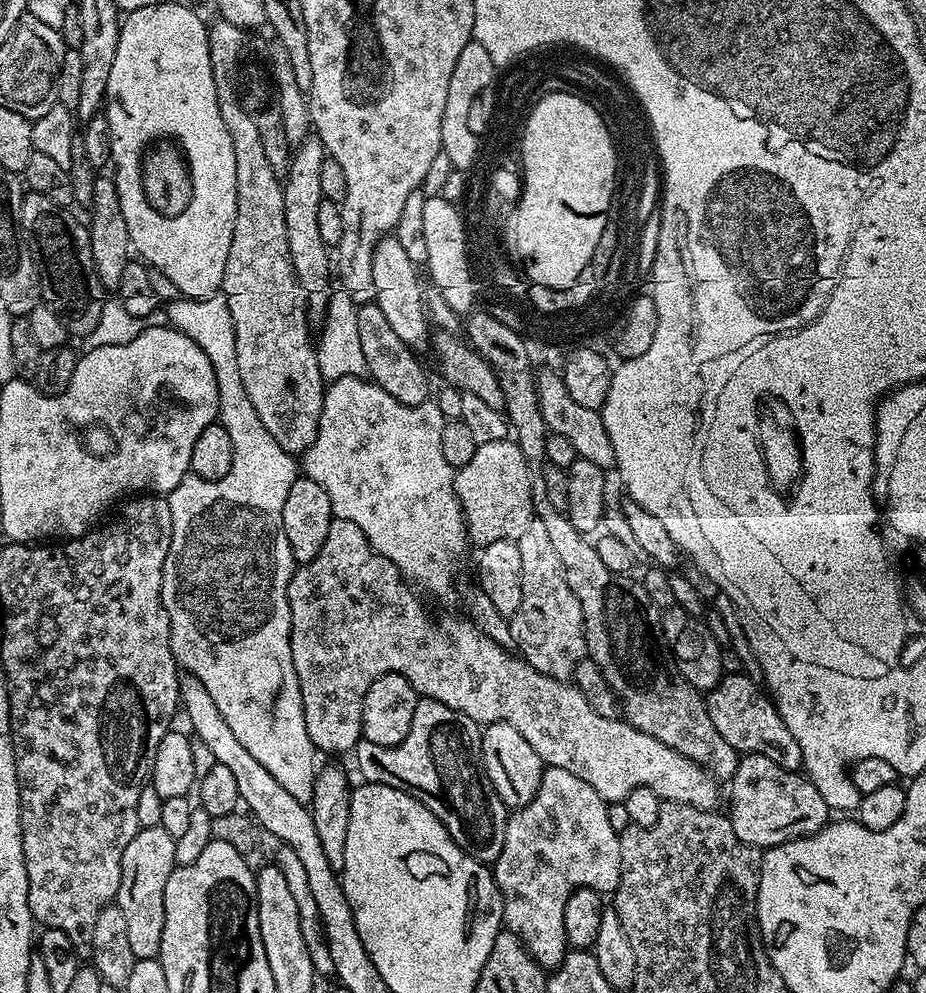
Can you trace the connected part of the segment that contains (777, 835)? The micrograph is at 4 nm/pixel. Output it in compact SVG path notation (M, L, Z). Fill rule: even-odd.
M749 752L740 756L730 781L732 812L730 819L734 834L753 850L767 850L799 836L809 836L823 828L830 820L830 809L822 802L822 794L814 790L807 775L791 772L778 762L770 762L762 754Z

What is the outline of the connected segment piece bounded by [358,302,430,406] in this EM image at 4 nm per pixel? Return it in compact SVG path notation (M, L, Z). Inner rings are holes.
M375 302L359 305L358 335L362 354L366 358L368 376L373 384L377 384L382 390L386 390L386 394L390 394L390 398L398 398L398 402L406 406L429 403L428 376L416 357L419 355L406 342L402 342L402 338L398 338L398 333L391 328L390 322L382 315L382 310L378 310Z

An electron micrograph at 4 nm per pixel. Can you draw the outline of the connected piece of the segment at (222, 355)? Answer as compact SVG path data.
M217 294L201 300L175 299L169 302L168 308L166 307L167 319L170 321L171 327L180 329L194 342L198 342L198 346L202 346L206 358L210 358L210 362L214 366L214 374L218 382L218 394L220 395L218 422L226 430L226 434L230 434L230 442L234 442L236 463L232 466L232 472L226 474L226 478L203 480L189 474L182 478L182 482L178 482L178 486L173 492L167 493L172 533L170 534L170 550L166 554L164 573L162 574L162 602L166 606L166 614L170 618L172 652L176 655L177 665L185 673L196 676L198 682L210 694L210 698L214 698L214 706L218 706L222 718L226 718L226 722L232 733L238 738L238 742L242 742L242 746L246 746L246 750L250 750L250 755L261 766L266 766L266 770L270 770L270 774L274 774L274 778L278 778L279 784L289 794L294 794L294 798L298 798L298 802L308 804L314 794L314 782L318 771L318 763L316 764L318 750L310 742L310 734L306 734L306 718L302 714L302 694L298 686L298 678L294 674L294 662L290 654L288 587L294 571L294 561L290 550L290 542L286 542L286 530L282 526L282 506L286 506L286 494L290 494L290 486L294 486L294 482L298 478L298 464L297 461L296 464L292 461L295 460L293 453L282 450L282 446L278 446L278 442L274 442L274 438L270 438L270 430L266 430L266 426L262 426L262 418L258 418L258 410L254 410L254 402L250 402L250 398L246 394L246 386L242 386L242 374L238 374L238 350L234 338L234 318L230 318L230 306L226 306L226 298L223 294Z

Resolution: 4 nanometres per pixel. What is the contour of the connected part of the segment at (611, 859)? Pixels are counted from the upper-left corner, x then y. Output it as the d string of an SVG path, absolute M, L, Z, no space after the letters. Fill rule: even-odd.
M545 767L544 773L542 774L542 782L538 786L538 794L534 794L534 798L526 806L515 809L509 815L508 821L506 822L506 842L502 842L502 854L498 854L498 858L494 861L496 885L504 899L503 927L507 931L513 932L522 941L526 946L526 950L531 954L532 959L545 970L555 970L564 961L566 953L570 951L570 945L566 938L566 930L564 929L566 898L570 898L570 894L579 888L592 888L595 892L601 894L612 894L615 893L618 882L620 881L620 875L622 874L620 833L614 830L614 826L610 826L608 806L609 801L603 800L598 794L598 790L594 790L594 786L590 786L590 782L582 782L582 778L578 778L575 774L570 774L570 770Z

